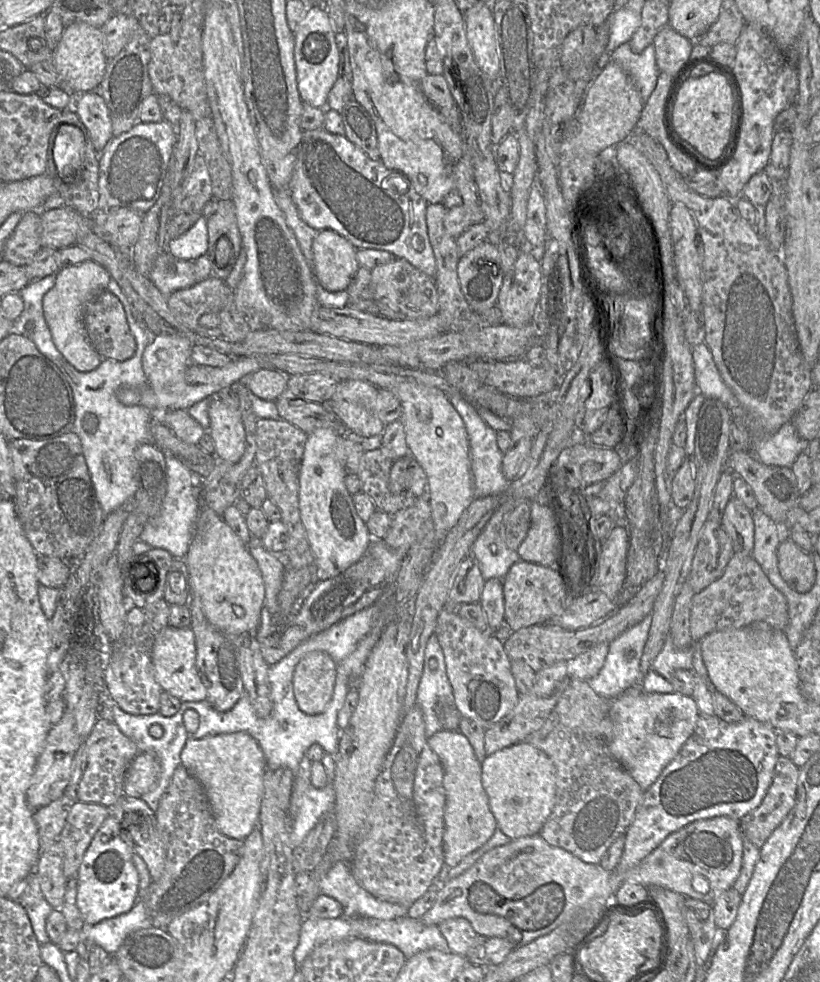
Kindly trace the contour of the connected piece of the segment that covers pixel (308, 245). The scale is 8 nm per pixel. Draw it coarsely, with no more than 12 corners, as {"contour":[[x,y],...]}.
{"contour":[[288,190],[273,195],[306,261],[313,269],[312,243],[319,230],[300,216]]}

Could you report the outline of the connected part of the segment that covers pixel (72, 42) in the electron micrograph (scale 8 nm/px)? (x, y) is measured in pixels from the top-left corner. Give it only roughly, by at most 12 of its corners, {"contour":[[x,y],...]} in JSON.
{"contour":[[66,26],[52,62],[72,95],[98,91],[101,29]]}

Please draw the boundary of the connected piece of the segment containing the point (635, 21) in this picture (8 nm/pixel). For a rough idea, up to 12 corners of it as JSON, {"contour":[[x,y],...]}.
{"contour":[[616,8],[608,18],[607,52],[628,42],[641,13]]}

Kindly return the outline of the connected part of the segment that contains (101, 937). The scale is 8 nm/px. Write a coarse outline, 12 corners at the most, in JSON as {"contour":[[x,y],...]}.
{"contour":[[142,901],[81,931],[113,955],[131,932],[152,923]]}

